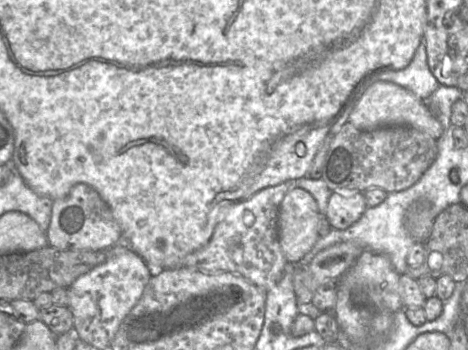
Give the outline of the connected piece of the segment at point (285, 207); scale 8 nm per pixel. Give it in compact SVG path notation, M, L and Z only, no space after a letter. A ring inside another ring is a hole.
M295 187L283 198L278 215L278 237L287 262L298 263L320 238L321 213L314 197Z

